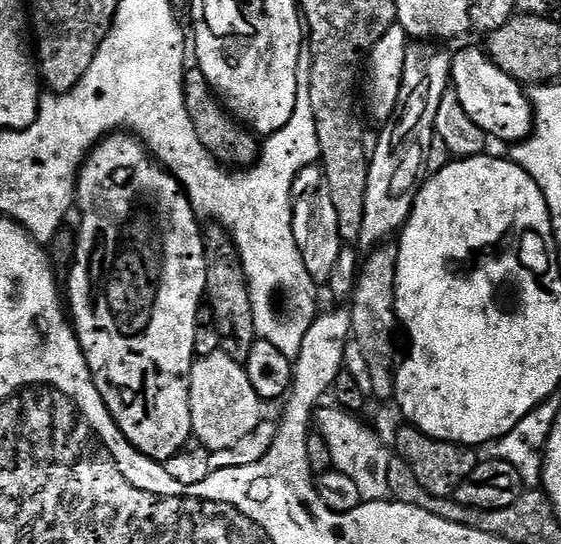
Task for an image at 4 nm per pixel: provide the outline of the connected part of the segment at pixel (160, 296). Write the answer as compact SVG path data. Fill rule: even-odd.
M116 131L110 137L104 137L87 155L79 179L75 182L75 205L79 209L79 225L75 239L75 257L72 259L65 285L65 297L69 302L69 317L73 322L75 336L87 360L93 383L111 413L111 418L125 435L125 439L144 457L151 457L157 462L168 461L185 443L192 440L191 408L189 407L189 387L191 386L191 366L195 364L195 332L201 324L199 304L202 306L207 291L207 247L203 240L200 218L191 206L178 179L167 172L147 151L146 145L138 137L127 131Z

